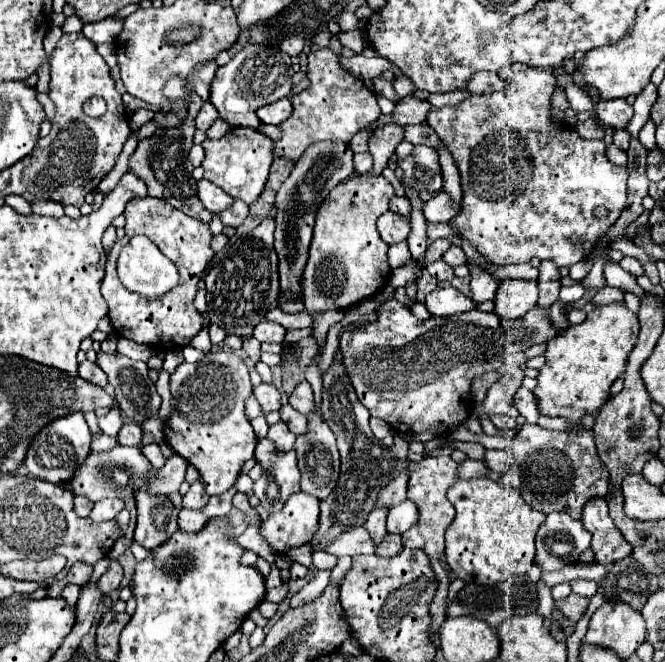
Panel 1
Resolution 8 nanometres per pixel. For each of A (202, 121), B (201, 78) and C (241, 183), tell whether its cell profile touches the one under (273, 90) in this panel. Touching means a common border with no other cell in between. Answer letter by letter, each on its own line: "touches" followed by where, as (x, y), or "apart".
A: touches (215, 107)
B: touches (210, 84)
C: touches (246, 126)

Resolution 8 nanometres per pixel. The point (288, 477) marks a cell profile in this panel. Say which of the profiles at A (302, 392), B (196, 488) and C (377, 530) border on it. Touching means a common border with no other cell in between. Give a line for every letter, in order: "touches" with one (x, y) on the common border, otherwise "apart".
A: apart
B: apart
C: apart

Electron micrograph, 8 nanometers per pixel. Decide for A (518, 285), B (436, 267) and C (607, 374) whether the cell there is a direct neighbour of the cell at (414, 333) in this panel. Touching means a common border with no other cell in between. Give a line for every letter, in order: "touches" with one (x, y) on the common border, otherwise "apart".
A: touches (513, 318)
B: apart
C: touches (553, 336)

